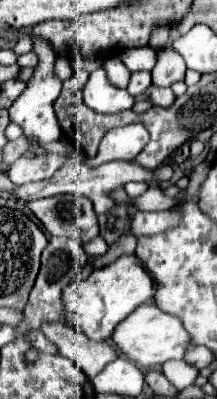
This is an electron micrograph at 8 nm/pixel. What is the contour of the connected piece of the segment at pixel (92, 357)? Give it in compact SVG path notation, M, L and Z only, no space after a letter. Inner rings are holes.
M48 323L42 333L58 345L60 353L70 357L88 375L88 379L96 377L110 361L118 357L112 341L92 341L82 333L76 335L76 331L70 337L70 327L66 323Z

